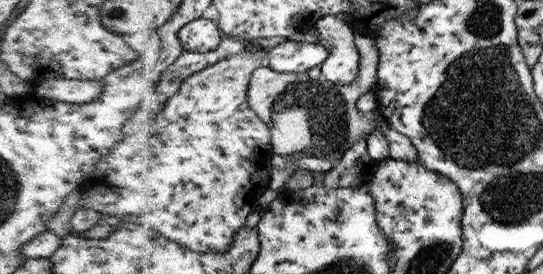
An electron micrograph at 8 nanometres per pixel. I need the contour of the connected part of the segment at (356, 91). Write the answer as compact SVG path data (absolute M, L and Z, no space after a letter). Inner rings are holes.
M363 30L355 32L356 44L365 60L360 78L351 85L335 84L322 77L315 80L307 73L279 73L270 65L256 69L249 90L250 103L252 109L269 125L276 154L309 152L310 157L331 159L337 165L347 151L359 141L368 140L377 131L377 113L363 115L357 109L357 103L369 91L374 92L378 85L379 41Z

